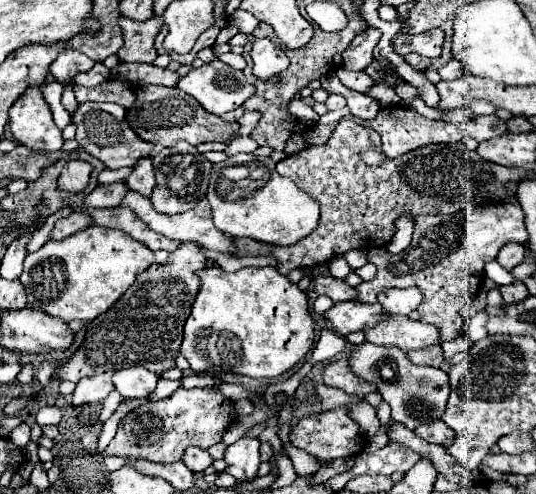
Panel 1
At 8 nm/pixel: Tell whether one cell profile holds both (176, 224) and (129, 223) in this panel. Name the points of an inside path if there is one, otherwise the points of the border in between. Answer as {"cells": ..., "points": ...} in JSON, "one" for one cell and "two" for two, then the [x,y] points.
{"cells":"two","points":[[120,206],[131,208],[149,229],[169,239],[182,242]]}

